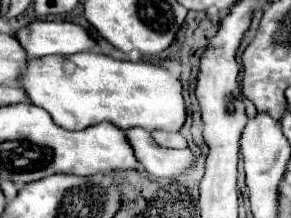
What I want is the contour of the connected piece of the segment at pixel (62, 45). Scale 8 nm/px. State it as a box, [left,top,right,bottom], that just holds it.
[16,20,96,58]

